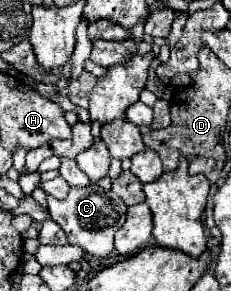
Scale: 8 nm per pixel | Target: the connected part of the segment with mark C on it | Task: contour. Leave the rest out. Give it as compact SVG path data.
M90 184L84 188L70 188L70 194L64 200L56 200L50 194L46 194L46 200L50 216L66 232L68 244L86 250L86 254L94 258L106 258L112 254L114 234L126 220L126 204L122 202L122 198L118 198L112 190L106 192L100 186Z

